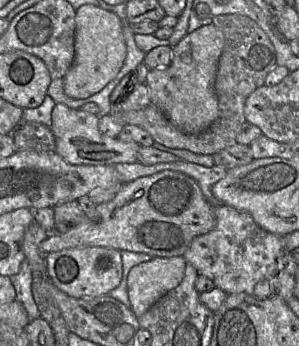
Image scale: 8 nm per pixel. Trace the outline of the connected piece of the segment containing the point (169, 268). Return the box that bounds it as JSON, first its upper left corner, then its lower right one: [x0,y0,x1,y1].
[127,256,185,317]

